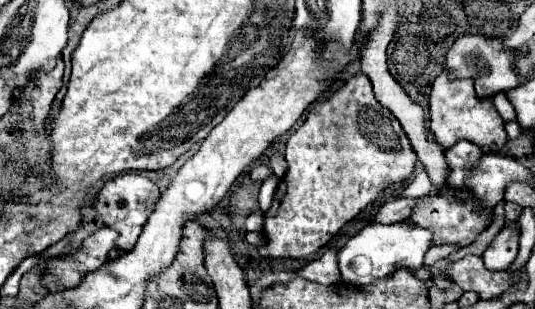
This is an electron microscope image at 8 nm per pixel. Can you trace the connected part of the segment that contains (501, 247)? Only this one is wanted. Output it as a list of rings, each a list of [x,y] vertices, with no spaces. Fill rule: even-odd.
[[[509,223],[505,225],[497,237],[491,241],[487,251],[483,253],[485,267],[491,271],[505,271],[515,261],[519,249],[519,225]]]

